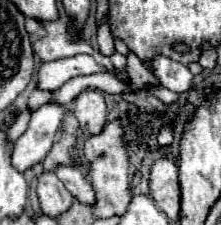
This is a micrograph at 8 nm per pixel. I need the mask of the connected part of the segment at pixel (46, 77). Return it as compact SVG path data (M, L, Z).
M77 54L73 58L59 58L59 60L53 60L53 62L45 62L39 68L37 78L39 78L41 90L57 90L75 76L97 74L97 72L103 72L103 70L105 70L105 66L99 66L93 56Z

